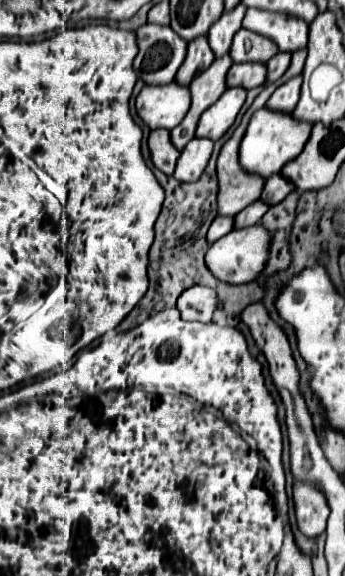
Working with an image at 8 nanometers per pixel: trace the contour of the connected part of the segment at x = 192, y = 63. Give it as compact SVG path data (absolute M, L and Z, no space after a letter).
M200 36L198 40L190 40L188 42L188 54L186 54L186 60L176 74L176 82L188 86L194 76L198 76L202 70L206 70L212 64L214 58L216 56L214 56L206 36Z

